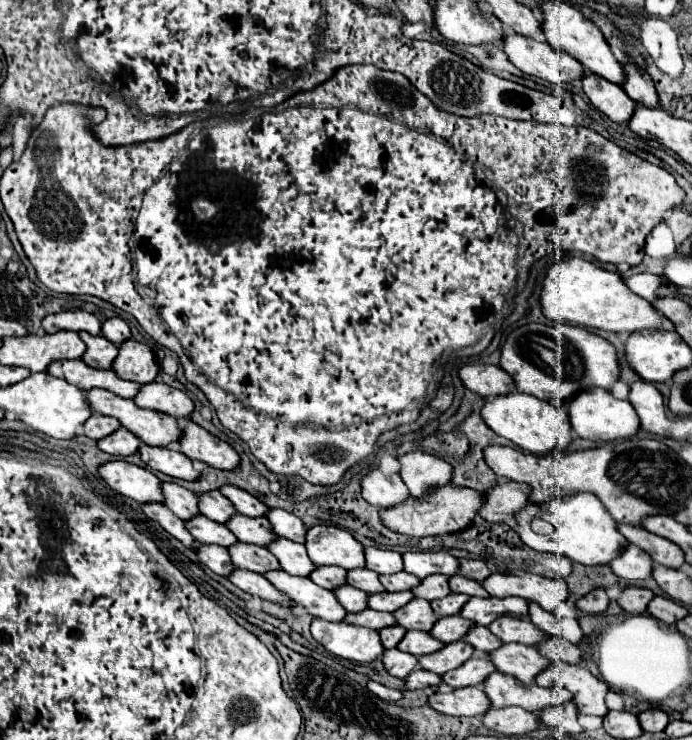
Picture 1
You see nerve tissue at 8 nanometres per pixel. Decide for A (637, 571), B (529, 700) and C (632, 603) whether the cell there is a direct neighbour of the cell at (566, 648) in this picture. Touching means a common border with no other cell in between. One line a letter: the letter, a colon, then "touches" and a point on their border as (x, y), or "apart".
A: apart
B: apart
C: apart

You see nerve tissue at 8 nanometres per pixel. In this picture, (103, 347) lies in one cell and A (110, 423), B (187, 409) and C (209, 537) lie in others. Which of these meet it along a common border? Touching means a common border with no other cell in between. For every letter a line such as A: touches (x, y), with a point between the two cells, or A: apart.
A: apart
B: apart
C: apart

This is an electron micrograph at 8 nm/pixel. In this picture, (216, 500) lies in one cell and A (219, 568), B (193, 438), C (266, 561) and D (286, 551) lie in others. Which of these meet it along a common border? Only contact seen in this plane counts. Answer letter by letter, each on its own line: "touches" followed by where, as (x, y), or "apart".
A: apart
B: apart
C: apart
D: apart

